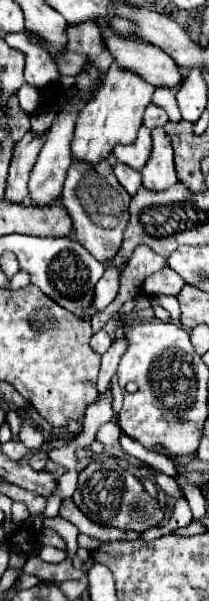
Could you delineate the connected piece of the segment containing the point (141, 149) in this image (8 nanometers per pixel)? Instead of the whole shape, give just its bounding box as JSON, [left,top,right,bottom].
[113,127,151,169]

